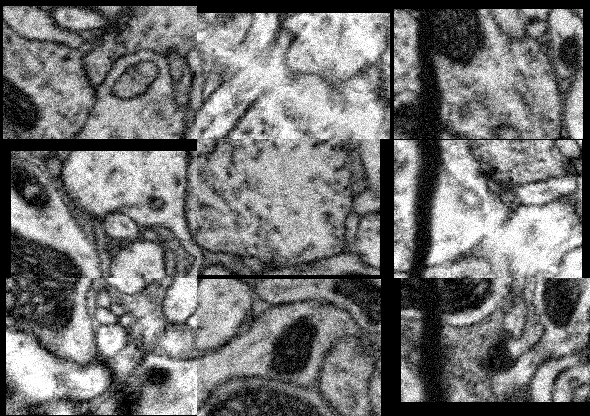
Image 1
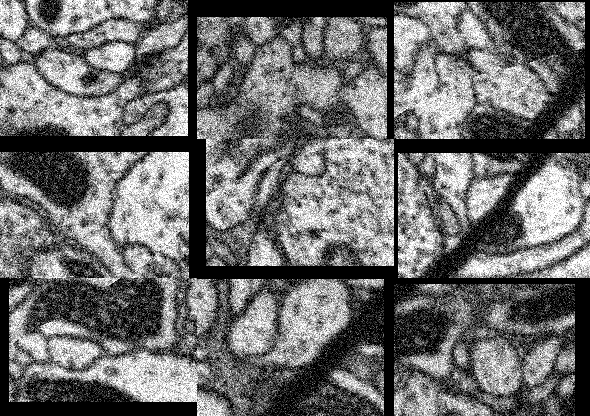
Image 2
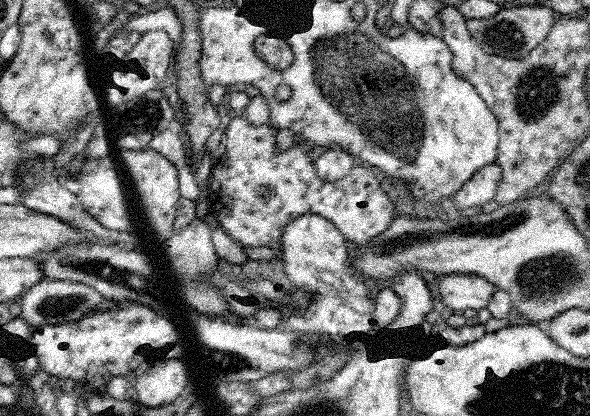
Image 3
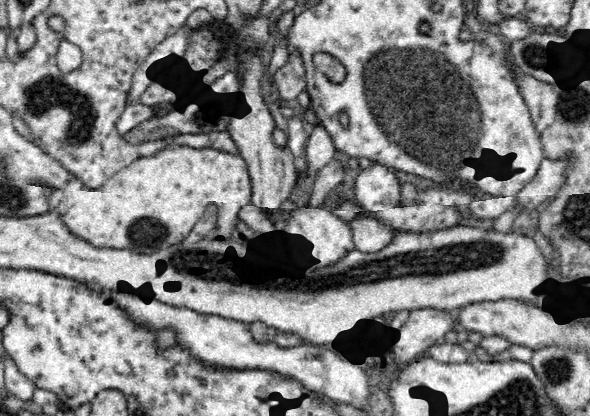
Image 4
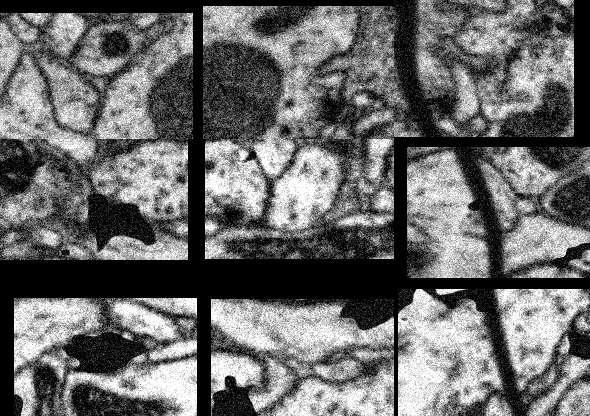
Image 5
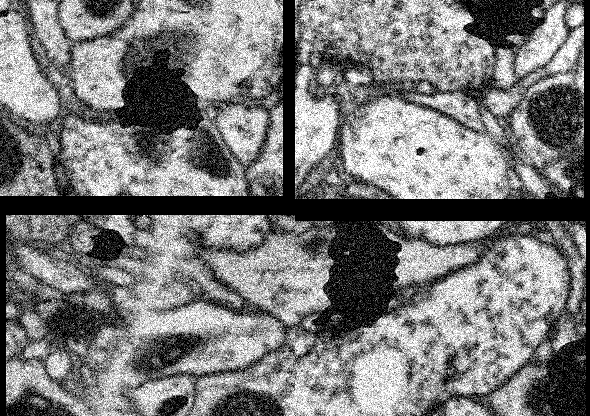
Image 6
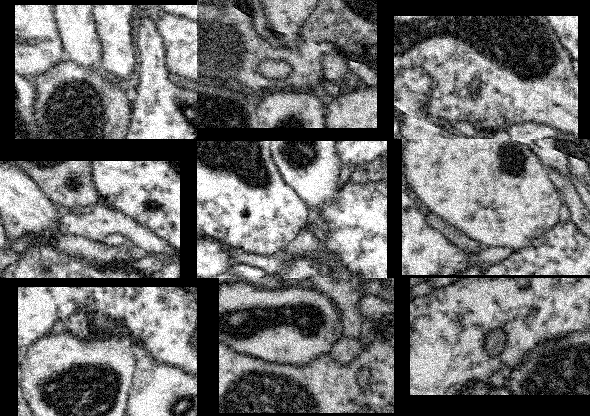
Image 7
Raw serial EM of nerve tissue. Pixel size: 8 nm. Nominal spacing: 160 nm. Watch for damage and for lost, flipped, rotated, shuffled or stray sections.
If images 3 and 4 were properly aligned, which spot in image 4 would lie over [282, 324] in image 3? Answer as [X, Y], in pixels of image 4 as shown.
[296, 331]

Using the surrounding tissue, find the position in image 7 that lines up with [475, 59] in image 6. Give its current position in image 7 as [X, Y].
[488, 92]

